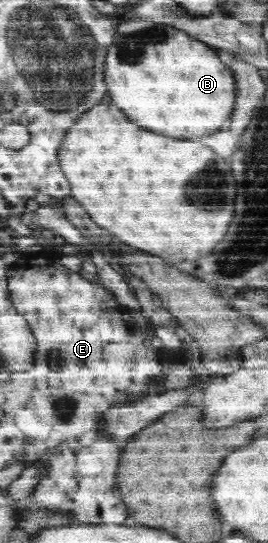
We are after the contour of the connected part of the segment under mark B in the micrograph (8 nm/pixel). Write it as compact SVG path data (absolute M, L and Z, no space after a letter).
M143 18L123 20L123 24L116 27L113 44L108 46L107 66L104 70L108 100L111 96L113 104L123 108L125 114L139 126L169 134L171 138L189 139L213 134L223 128L236 109L239 90L236 74L241 71L234 64L225 65L217 49L170 24Z

